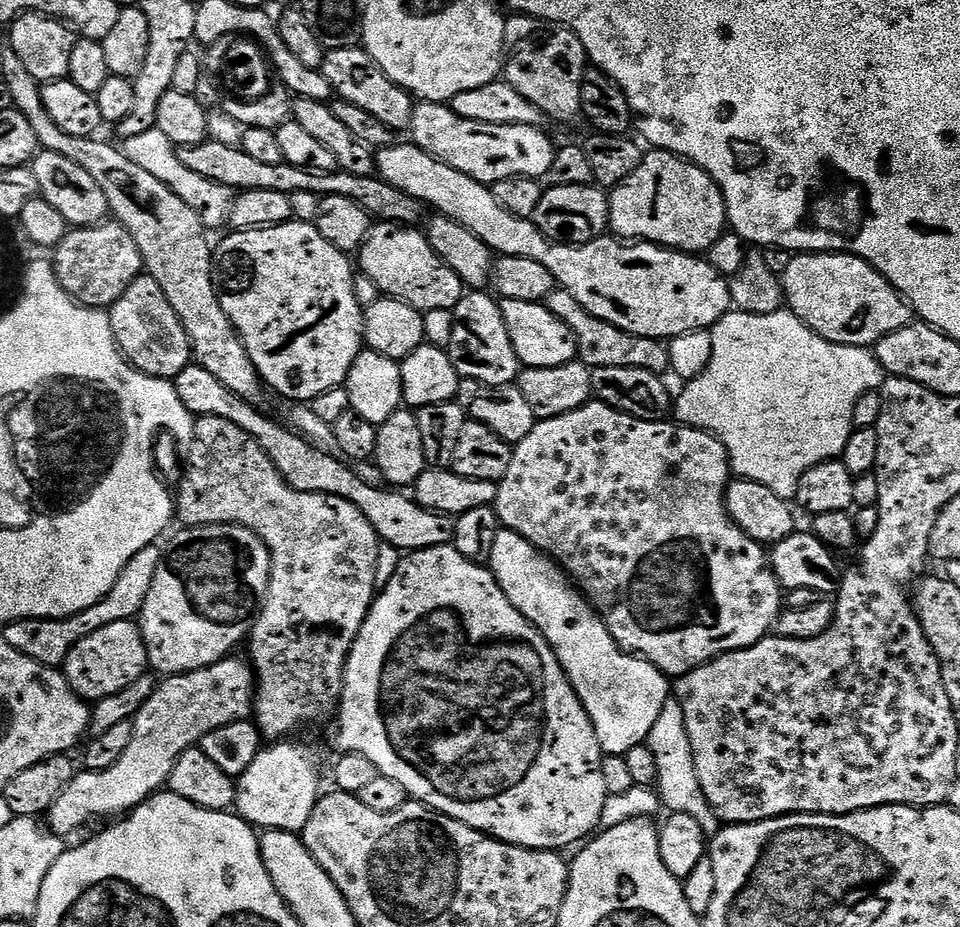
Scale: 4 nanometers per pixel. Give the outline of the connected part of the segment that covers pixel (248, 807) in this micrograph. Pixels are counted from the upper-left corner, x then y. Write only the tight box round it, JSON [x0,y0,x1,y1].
[235,742,322,833]

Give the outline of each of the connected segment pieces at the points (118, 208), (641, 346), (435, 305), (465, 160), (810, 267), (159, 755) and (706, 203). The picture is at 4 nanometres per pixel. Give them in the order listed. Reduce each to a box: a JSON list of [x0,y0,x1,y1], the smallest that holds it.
[[4,50,266,402],[546,290,672,374],[358,223,466,312],[410,103,557,186],[782,252,914,349],[46,658,254,838],[608,151,730,254]]

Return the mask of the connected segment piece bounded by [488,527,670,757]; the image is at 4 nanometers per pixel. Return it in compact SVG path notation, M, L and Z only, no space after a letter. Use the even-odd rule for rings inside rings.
M501 527L488 564L514 610L522 613L546 638L578 694L605 756L624 757L624 748L630 751L645 743L670 699L669 677L650 661L619 648L600 613L589 604L568 573L526 538Z

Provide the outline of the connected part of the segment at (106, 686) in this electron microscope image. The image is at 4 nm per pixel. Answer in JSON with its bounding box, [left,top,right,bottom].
[62,620,149,702]

